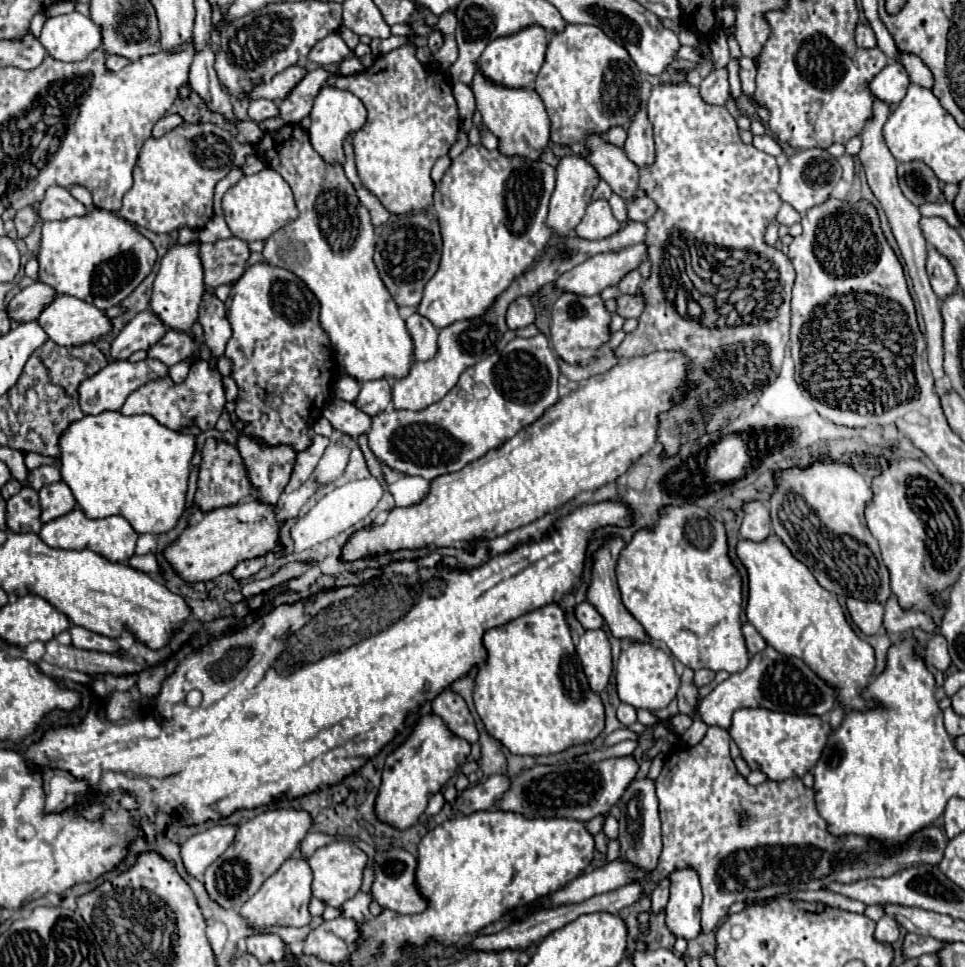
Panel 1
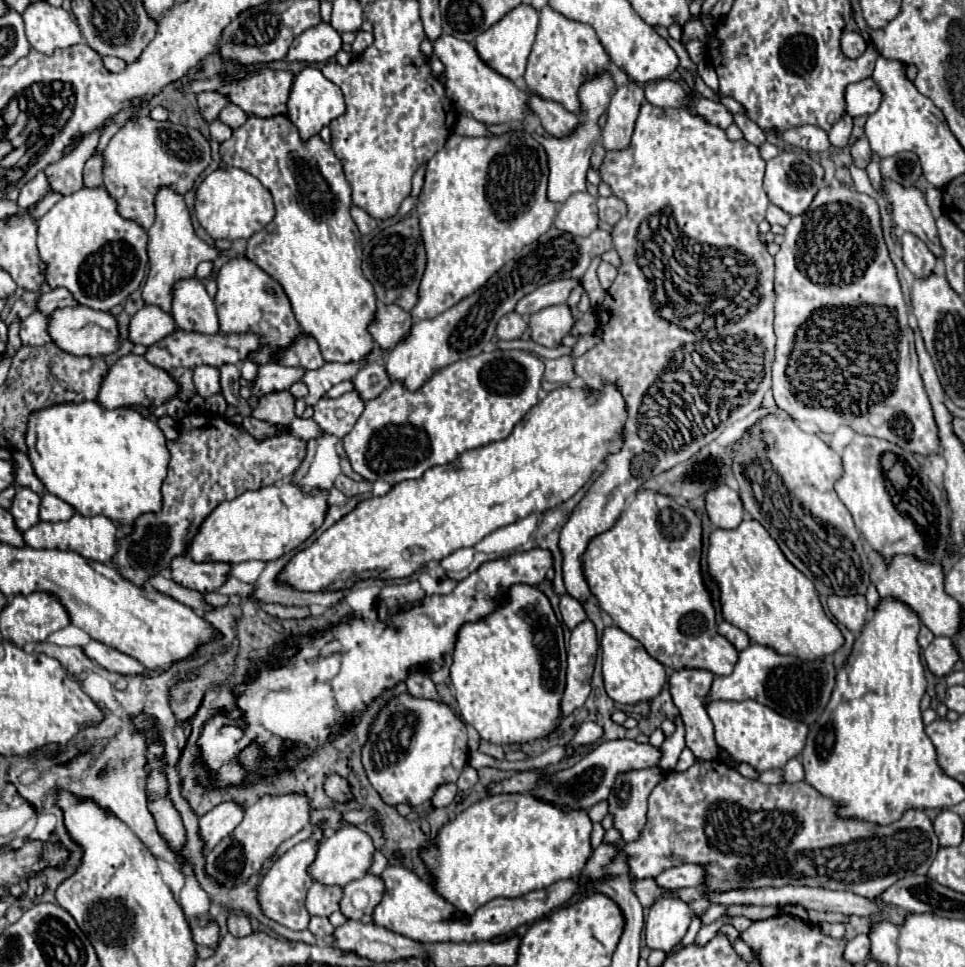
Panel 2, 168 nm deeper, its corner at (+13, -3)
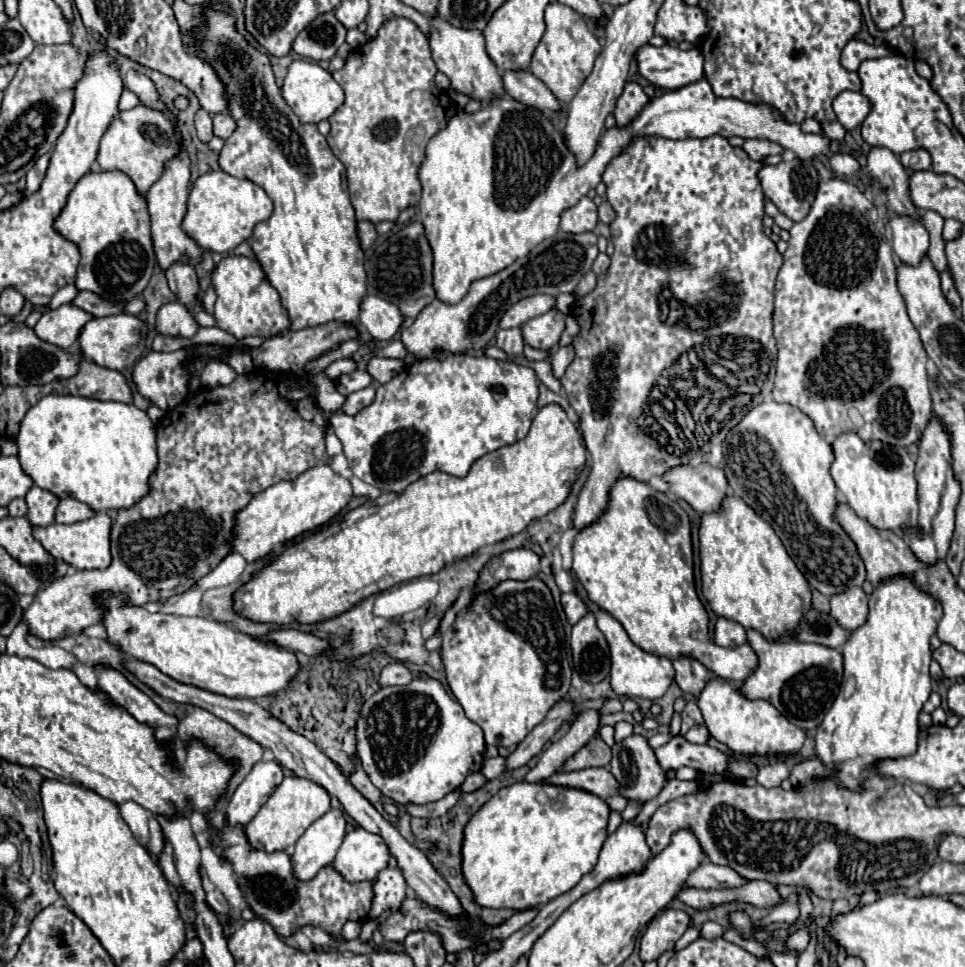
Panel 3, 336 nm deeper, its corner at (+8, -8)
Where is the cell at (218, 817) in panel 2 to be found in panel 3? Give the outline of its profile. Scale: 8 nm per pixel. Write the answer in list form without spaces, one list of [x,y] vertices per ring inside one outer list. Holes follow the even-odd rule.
[[[260,760],[228,800],[224,824],[246,826],[256,816],[258,808],[272,796],[274,788],[278,788],[282,778],[282,766],[276,760]]]

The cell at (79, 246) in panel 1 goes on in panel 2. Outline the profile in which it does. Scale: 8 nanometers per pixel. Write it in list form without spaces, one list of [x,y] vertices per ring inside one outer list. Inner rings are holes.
[[[83,185],[79,191],[61,197],[61,201],[55,203],[55,207],[45,213],[37,221],[37,225],[37,247],[41,259],[47,263],[45,275],[51,287],[67,287],[81,305],[87,305],[97,311],[109,311],[139,289],[147,267],[147,233],[139,223],[125,219],[117,213],[117,201],[109,195],[105,187]]]

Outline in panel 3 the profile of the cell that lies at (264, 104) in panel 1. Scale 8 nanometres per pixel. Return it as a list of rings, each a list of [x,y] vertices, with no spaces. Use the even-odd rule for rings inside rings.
[[[228,112],[214,116],[214,136],[228,138],[228,136],[232,136],[234,130],[236,130],[236,120]]]

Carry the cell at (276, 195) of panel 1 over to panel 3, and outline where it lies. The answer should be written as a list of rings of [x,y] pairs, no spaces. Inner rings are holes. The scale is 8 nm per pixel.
[[[218,170],[218,172],[208,172],[194,182],[182,228],[188,236],[192,236],[198,242],[202,250],[232,252],[240,242],[252,236],[254,226],[258,222],[270,218],[272,210],[274,210],[272,200],[258,184],[234,178]]]

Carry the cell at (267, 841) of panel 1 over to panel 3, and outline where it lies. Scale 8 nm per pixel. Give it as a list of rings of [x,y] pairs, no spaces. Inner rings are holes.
[[[284,778],[284,782],[258,810],[254,820],[244,826],[244,834],[252,848],[260,846],[260,850],[266,852],[282,852],[292,844],[296,844],[296,840],[304,834],[304,830],[320,816],[324,816],[328,810],[330,810],[330,796],[322,786],[306,778]]]

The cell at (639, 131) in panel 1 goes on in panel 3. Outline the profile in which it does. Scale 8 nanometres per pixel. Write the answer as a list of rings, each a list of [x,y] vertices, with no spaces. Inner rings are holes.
[[[628,82],[622,96],[618,98],[616,110],[614,110],[614,118],[616,118],[616,126],[624,128],[628,126],[642,110],[644,106],[650,102],[650,98],[644,94],[642,86],[636,82]]]

